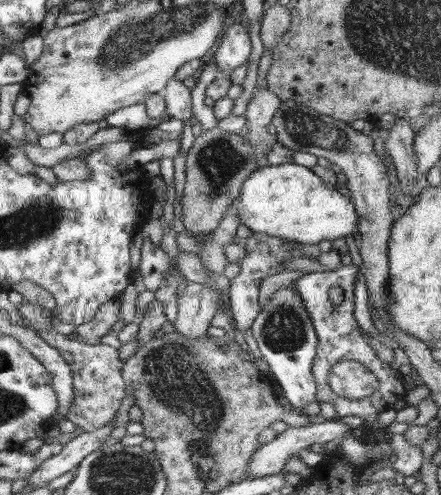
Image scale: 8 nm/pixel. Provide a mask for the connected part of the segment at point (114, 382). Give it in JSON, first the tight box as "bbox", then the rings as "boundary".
{"bbox":[18,298,126,431],"boundary":[[[26,298],[18,307],[20,315],[28,320],[38,336],[55,347],[60,355],[70,364],[73,371],[74,399],[68,408],[65,419],[69,419],[82,431],[94,431],[106,425],[116,417],[120,404],[126,392],[126,384],[121,374],[121,362],[118,350],[110,345],[88,345],[84,341],[69,339],[66,335],[52,329],[55,318],[53,312],[38,304],[33,304]]]}

